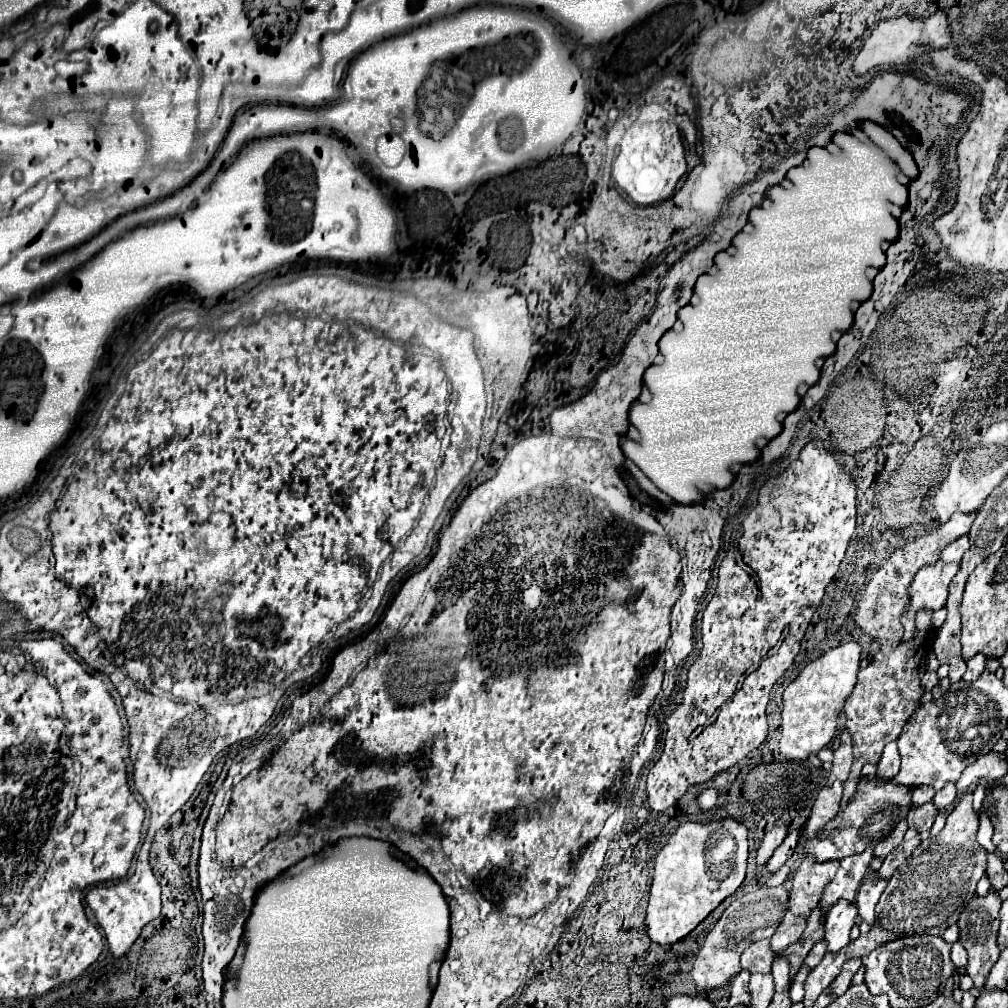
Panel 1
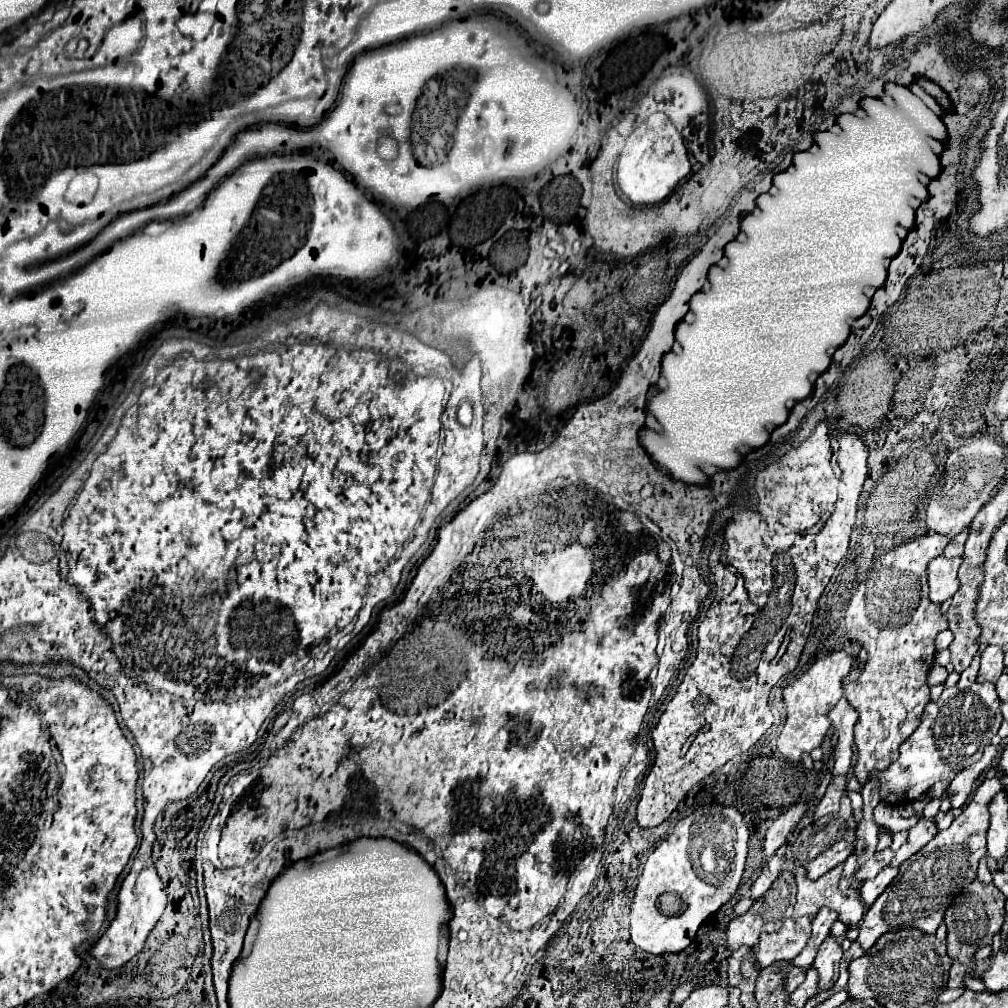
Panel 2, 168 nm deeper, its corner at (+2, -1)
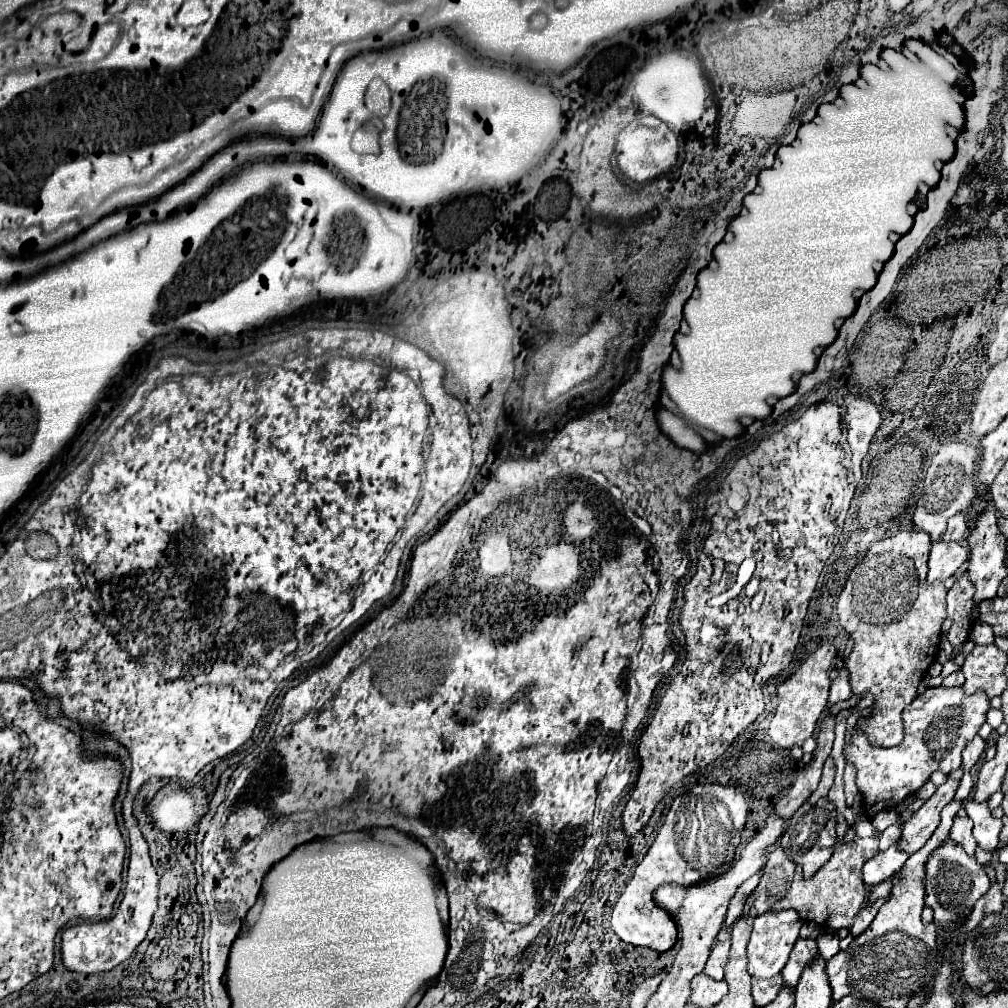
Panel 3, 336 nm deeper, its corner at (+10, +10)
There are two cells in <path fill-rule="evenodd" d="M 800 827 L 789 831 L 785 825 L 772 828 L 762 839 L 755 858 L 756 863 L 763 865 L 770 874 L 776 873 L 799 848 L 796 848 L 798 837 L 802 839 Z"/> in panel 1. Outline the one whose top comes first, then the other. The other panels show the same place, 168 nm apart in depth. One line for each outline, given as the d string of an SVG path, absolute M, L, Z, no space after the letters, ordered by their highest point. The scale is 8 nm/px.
M779 825L776 828L772 828L772 831L765 835L762 839L762 843L760 844L760 848L758 848L758 853L755 858L755 861L759 866L766 866L768 864L768 860L773 857L774 851L782 844L782 841L784 841L787 833L789 833L789 830L786 826Z
M800 827L789 831L782 844L779 845L774 851L773 857L768 860L768 864L765 866L770 874L776 873L788 859L796 852L799 848L796 848L798 843L798 837L802 839L802 832Z

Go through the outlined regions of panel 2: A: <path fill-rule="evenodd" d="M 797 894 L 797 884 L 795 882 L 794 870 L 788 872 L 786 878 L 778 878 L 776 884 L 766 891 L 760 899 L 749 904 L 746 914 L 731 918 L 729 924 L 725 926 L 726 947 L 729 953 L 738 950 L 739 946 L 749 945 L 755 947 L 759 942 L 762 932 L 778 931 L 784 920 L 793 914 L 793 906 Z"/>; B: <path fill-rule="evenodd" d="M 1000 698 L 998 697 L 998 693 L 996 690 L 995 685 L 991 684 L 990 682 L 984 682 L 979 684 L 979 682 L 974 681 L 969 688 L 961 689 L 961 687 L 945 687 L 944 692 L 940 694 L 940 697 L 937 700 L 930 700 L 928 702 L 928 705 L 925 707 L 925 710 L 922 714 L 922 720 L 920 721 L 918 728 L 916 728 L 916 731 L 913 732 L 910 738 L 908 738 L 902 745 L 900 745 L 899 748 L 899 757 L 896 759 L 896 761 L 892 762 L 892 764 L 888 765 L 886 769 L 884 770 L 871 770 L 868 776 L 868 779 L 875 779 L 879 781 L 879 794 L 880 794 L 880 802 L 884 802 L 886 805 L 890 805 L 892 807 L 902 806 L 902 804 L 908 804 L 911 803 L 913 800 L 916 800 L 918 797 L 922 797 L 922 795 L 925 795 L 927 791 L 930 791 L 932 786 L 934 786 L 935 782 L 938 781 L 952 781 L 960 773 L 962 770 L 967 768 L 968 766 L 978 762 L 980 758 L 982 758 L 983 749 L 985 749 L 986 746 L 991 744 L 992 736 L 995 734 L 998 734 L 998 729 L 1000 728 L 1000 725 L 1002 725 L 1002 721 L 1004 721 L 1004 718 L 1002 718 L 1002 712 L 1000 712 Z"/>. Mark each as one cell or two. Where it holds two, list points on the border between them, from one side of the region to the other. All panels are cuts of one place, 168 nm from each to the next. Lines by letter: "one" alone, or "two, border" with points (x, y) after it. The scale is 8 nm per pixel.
A: one
B: one

